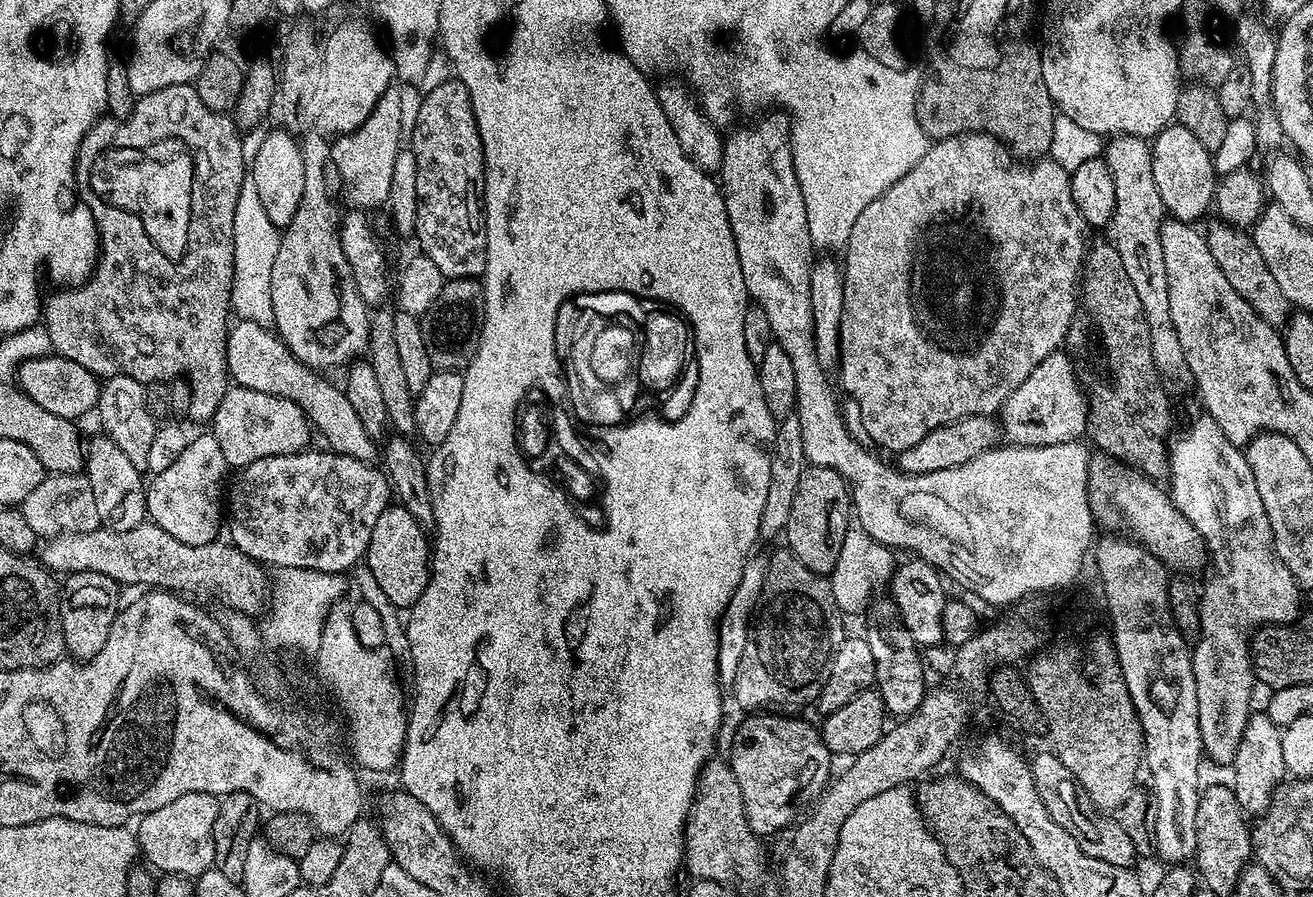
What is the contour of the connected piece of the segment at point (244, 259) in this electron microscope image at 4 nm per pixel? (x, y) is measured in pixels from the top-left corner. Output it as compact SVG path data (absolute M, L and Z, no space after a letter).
M251 178L242 182L238 206L234 206L234 258L236 270L232 274L231 307L240 320L253 320L255 324L272 324L272 299L270 298L270 270L274 254L278 254L281 229L266 218L266 210L258 199L258 186Z

